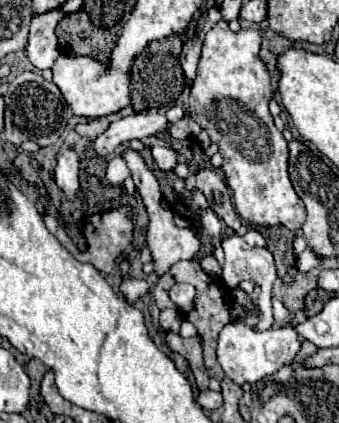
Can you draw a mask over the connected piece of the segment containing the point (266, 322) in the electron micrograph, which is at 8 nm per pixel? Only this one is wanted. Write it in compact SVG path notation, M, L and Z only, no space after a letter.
M238 235L224 239L222 249L226 255L222 283L228 289L236 289L236 285L244 279L250 279L256 285L260 285L262 287L262 293L260 293L262 321L256 325L256 329L258 331L270 329L272 327L272 283L276 281L272 253L266 247L246 245L246 241Z

